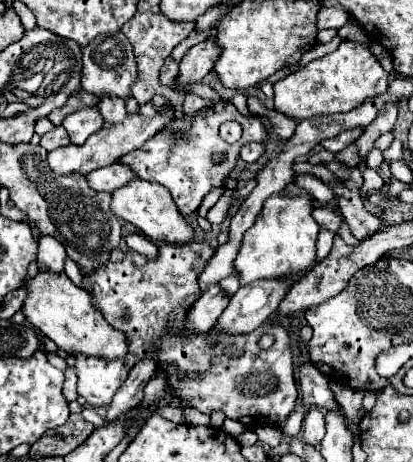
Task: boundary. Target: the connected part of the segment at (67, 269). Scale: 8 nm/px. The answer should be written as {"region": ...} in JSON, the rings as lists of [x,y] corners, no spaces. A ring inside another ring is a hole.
{"region":[[[68,256],[65,260],[64,272],[76,286],[80,287],[80,285],[82,285],[84,272],[79,268],[78,264]]]}

